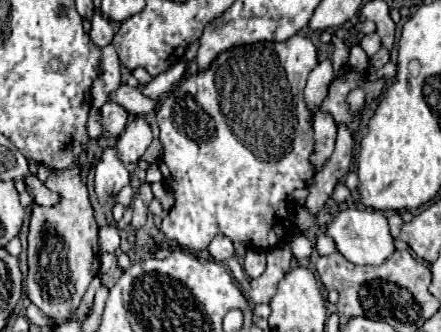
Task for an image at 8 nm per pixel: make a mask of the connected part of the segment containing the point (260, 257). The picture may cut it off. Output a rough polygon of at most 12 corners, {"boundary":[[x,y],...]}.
{"boundary":[[249,248],[243,268],[249,278],[265,272],[265,250]]}

